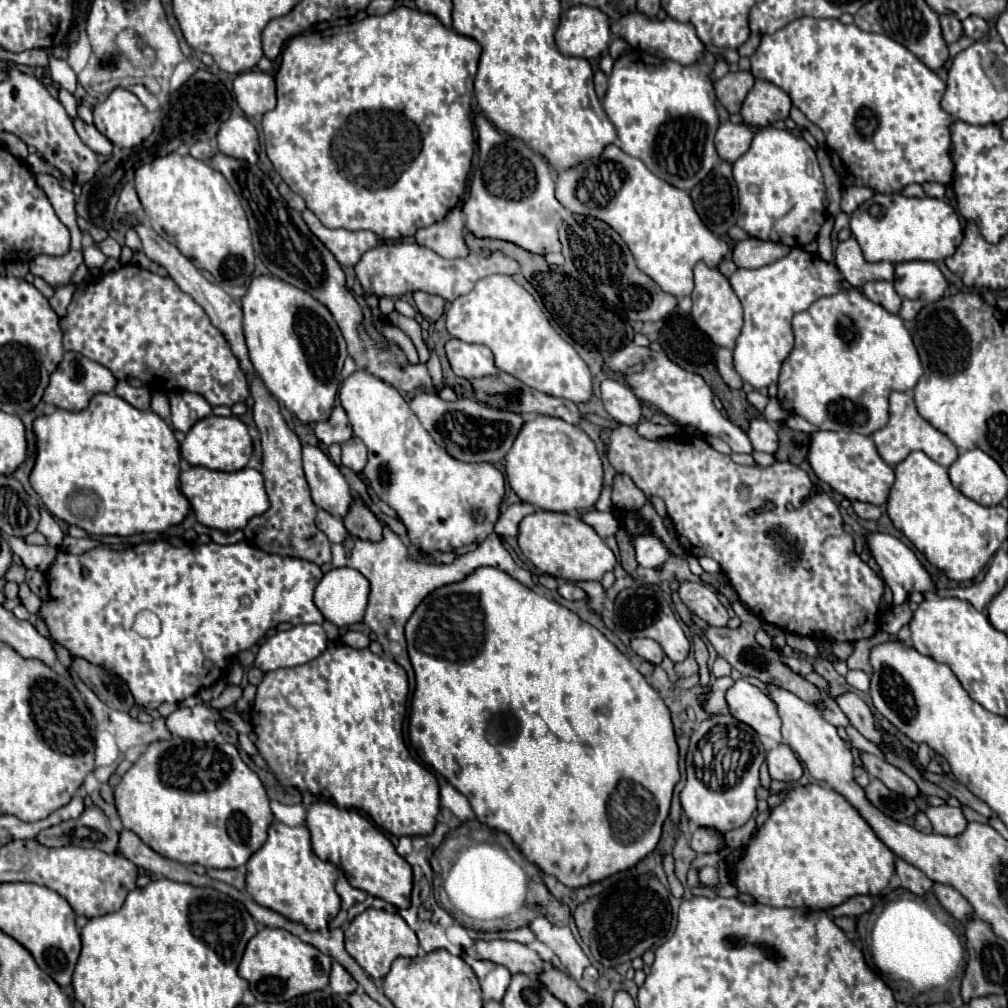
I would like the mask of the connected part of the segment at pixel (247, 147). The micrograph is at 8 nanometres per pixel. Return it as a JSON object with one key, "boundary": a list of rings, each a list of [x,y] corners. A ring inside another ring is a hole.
{"boundary":[[[229,117],[225,123],[221,123],[217,143],[219,151],[223,151],[225,155],[257,163],[257,129],[247,121],[247,117]]]}

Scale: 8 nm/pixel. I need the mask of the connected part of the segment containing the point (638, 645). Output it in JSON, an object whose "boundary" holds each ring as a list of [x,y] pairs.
{"boundary":[[[633,639],[631,649],[637,655],[641,655],[643,659],[647,659],[649,663],[653,663],[653,665],[659,665],[663,661],[663,657],[665,657],[661,645],[657,641],[653,641],[653,639]]]}

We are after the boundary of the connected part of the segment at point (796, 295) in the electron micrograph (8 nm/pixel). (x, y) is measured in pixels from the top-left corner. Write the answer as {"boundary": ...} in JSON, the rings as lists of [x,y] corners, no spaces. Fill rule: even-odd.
{"boundary":[[[791,249],[787,257],[777,259],[771,265],[763,265],[759,269],[737,269],[729,281],[745,309],[745,325],[733,347],[733,367],[745,383],[761,389],[777,383],[779,367],[793,347],[793,315],[809,309],[809,305],[819,297],[839,291],[843,277],[835,265],[819,259],[817,253]]]}

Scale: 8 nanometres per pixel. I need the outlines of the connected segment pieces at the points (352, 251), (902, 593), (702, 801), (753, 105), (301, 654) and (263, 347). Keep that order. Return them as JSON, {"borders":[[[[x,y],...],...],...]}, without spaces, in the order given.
{"borders":[[[[305,209],[303,219],[311,233],[335,255],[339,265],[343,267],[355,267],[361,255],[369,249],[375,249],[383,245],[385,241],[375,235],[373,231],[343,231],[343,229],[327,229],[313,211]]],[[[869,531],[869,533],[863,535],[863,539],[865,539],[867,547],[869,547],[871,557],[877,561],[885,583],[887,583],[887,585],[891,587],[891,591],[893,591],[893,603],[895,603],[895,605],[903,603],[905,597],[907,597],[911,591],[919,591],[919,593],[935,591],[929,573],[919,565],[915,553],[913,553],[905,543],[901,543],[897,537],[889,535],[889,533],[877,533],[877,531],[873,533],[873,531]]],[[[755,753],[749,767],[745,769],[743,777],[739,779],[739,783],[731,789],[725,789],[725,791],[713,791],[709,789],[703,781],[697,779],[695,775],[695,766],[693,762],[693,756],[687,756],[686,758],[686,771],[687,771],[687,783],[685,787],[681,789],[679,793],[679,799],[681,799],[681,807],[683,807],[683,813],[689,817],[689,821],[693,821],[695,825],[699,827],[711,827],[711,829],[717,829],[719,833],[727,833],[735,827],[741,827],[751,815],[753,811],[757,809],[757,799],[755,799],[755,789],[759,787],[759,765],[763,763],[763,755],[761,753]]],[[[755,78],[753,89],[747,94],[740,113],[745,124],[765,127],[773,121],[787,119],[789,109],[791,109],[791,99],[781,87]]],[[[315,623],[313,625],[297,625],[297,627],[279,631],[273,637],[269,637],[255,655],[255,667],[261,669],[263,673],[267,673],[267,671],[281,669],[281,667],[297,667],[297,665],[309,663],[311,659],[319,657],[325,651],[327,643],[329,641],[327,641],[327,635],[321,625],[315,625]]],[[[273,275],[253,277],[245,295],[241,297],[241,309],[243,309],[243,331],[249,347],[249,359],[255,371],[259,371],[263,383],[267,383],[271,395],[283,401],[285,407],[305,423],[319,423],[327,419],[327,415],[333,409],[335,403],[333,399],[337,397],[337,389],[341,385],[337,377],[343,369],[343,361],[347,359],[345,339],[331,311],[323,303],[319,303],[311,293]]]]}

